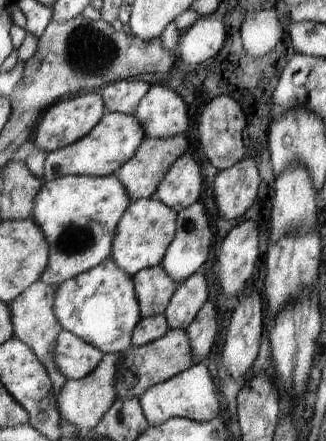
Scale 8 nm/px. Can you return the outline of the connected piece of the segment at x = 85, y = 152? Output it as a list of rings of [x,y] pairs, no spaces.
[[[107,110],[103,120],[95,126],[92,132],[72,145],[54,151],[44,151],[33,146],[27,156],[27,166],[33,176],[40,179],[43,184],[67,175],[106,177],[116,174],[124,162],[135,156],[145,137],[147,135],[136,115]]]

